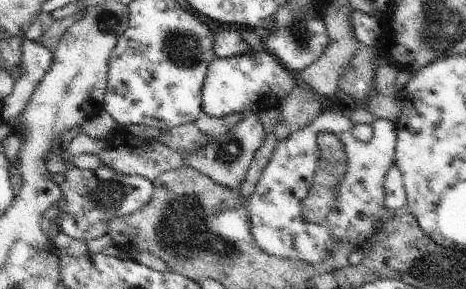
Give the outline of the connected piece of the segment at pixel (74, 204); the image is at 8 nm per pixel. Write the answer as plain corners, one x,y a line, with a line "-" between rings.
108,166
98,169
73,168
64,173
51,174
62,188
66,205
57,215
59,231
68,237
88,243
108,233
108,222
113,218
130,215
140,209
152,197
154,186
150,178
119,174

